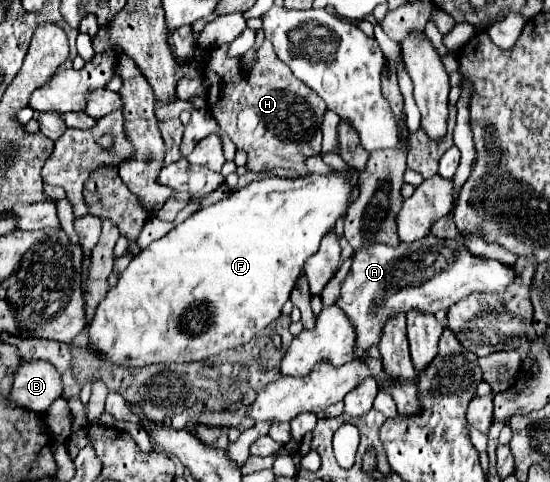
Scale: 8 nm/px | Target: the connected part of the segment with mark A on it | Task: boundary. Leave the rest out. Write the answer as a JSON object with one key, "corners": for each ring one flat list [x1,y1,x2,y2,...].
{"corners":[[433,234,397,248,373,244,357,250,351,270,341,284,341,298,337,306,345,310,357,328,357,358,363,358,369,346,379,342,379,332,385,320,399,312,417,308,421,312,437,312,453,306,457,300,473,292,501,294,517,278,517,268,499,264,499,260,473,256,465,252,465,244,457,238,441,240]]}

